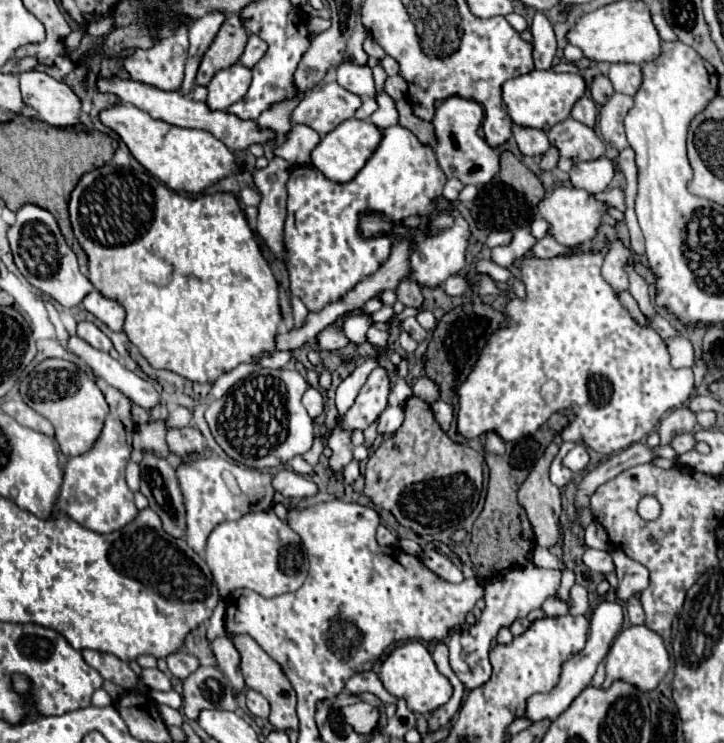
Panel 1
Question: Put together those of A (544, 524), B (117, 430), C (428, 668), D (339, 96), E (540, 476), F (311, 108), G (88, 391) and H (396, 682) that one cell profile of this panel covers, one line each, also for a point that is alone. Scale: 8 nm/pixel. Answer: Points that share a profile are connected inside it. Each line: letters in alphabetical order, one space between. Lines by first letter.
A E
B
C H
D F
G

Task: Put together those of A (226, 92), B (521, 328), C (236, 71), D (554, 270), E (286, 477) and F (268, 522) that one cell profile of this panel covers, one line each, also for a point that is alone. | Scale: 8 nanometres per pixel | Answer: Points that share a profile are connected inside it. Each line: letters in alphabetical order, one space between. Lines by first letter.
A C
B D
E
F

